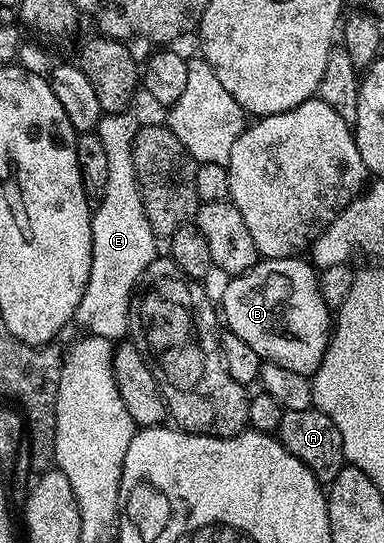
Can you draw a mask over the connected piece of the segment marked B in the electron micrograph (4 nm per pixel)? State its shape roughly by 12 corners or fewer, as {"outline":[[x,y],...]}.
{"outline":[[258,259],[219,300],[228,331],[309,376],[331,310],[308,259]]}

